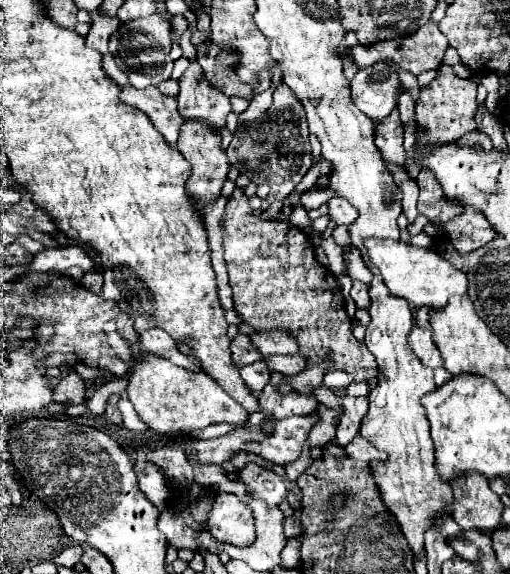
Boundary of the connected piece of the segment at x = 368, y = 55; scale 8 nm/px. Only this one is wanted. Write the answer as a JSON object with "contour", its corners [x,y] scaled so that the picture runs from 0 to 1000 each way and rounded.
{"contour":[[[835,38],[831,45],[824,45],[812,59],[804,63],[792,63],[792,66],[765,66],[765,70],[745,70],[745,73],[733,73],[725,80],[706,80],[698,77],[694,84],[651,84],[671,105],[690,105],[702,122],[714,122],[722,115],[729,115],[733,108],[741,105],[753,105],[753,101],[765,101],[773,111],[780,111],[788,122],[800,122],[804,129],[824,129],[824,125],[835,125],[835,122],[859,122],[863,111],[867,111],[867,98],[871,98],[871,87],[878,84],[878,70],[871,66],[871,59],[859,52],[859,42],[851,38]]]}

